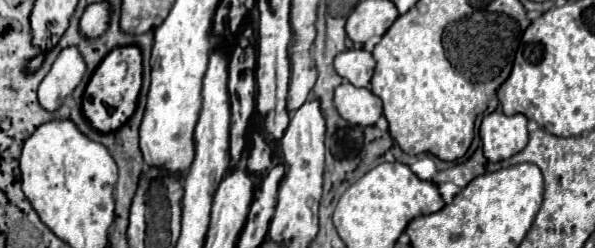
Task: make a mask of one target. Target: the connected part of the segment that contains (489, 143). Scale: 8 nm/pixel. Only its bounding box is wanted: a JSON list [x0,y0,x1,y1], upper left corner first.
[479,112,527,162]

